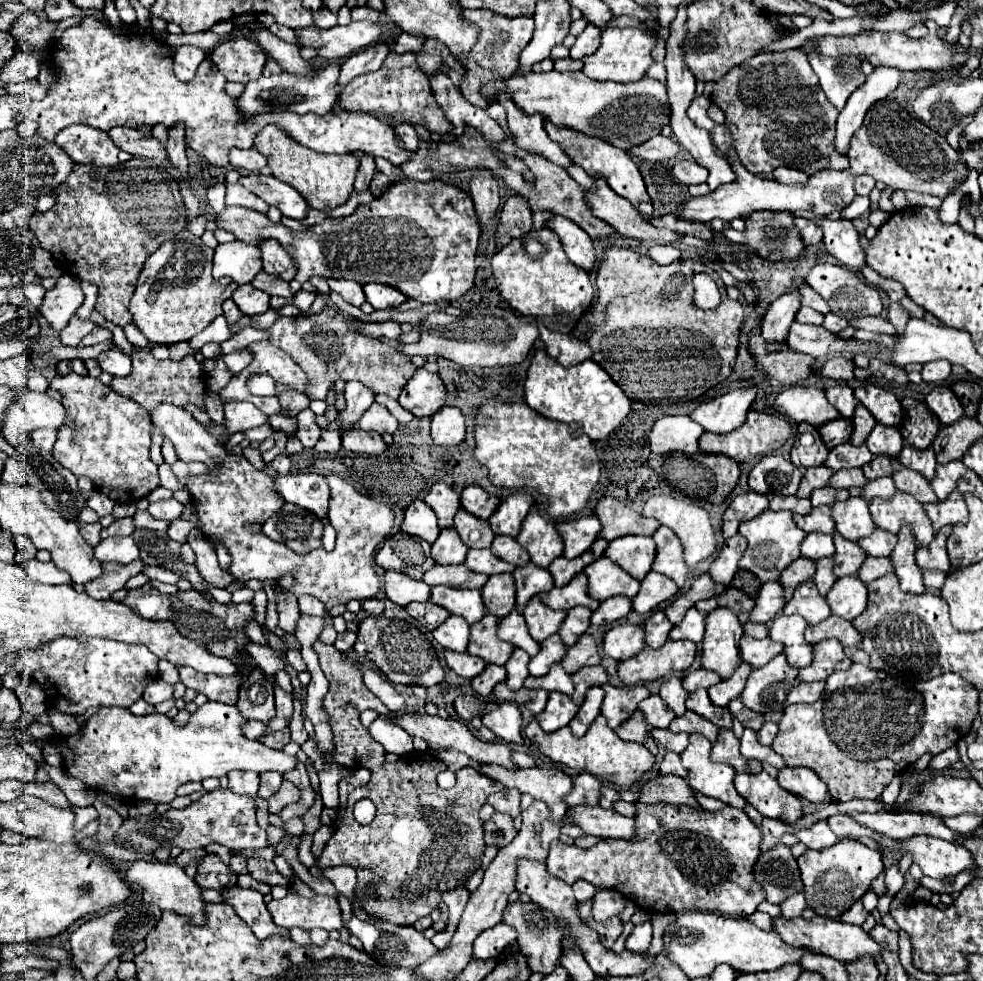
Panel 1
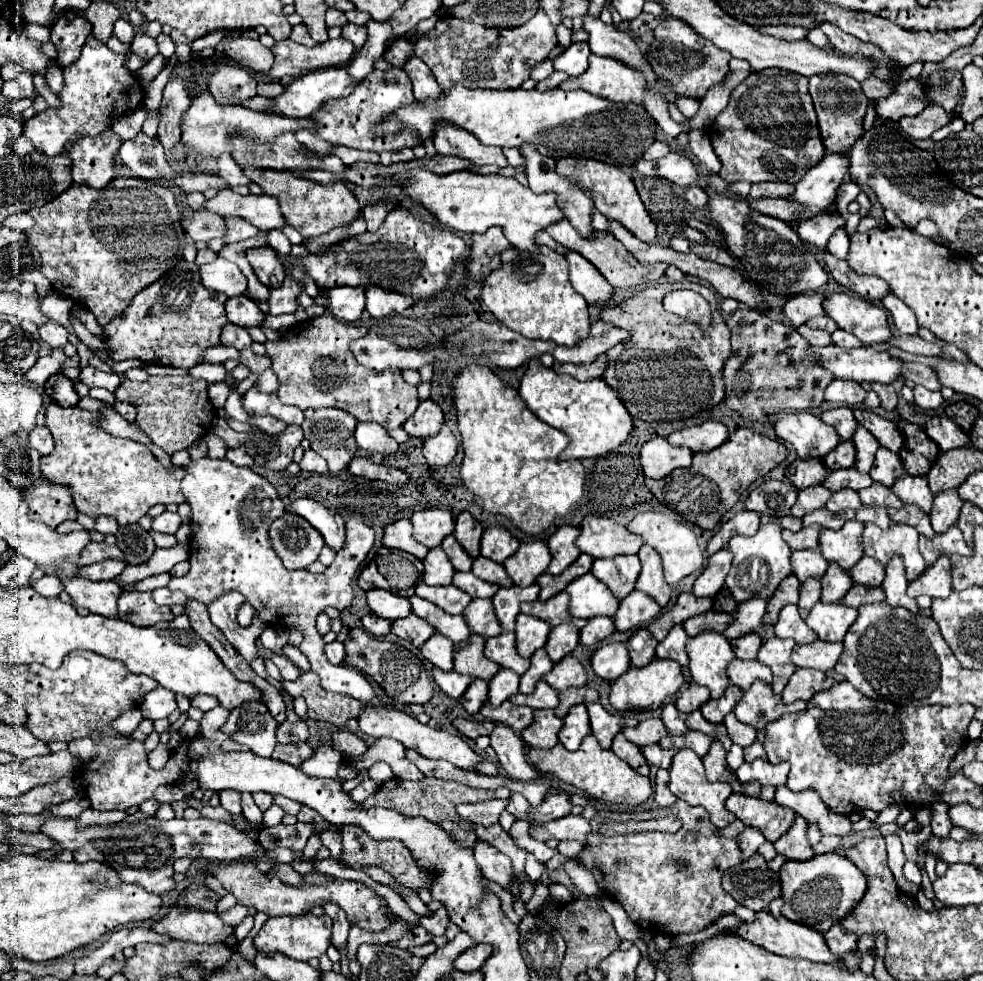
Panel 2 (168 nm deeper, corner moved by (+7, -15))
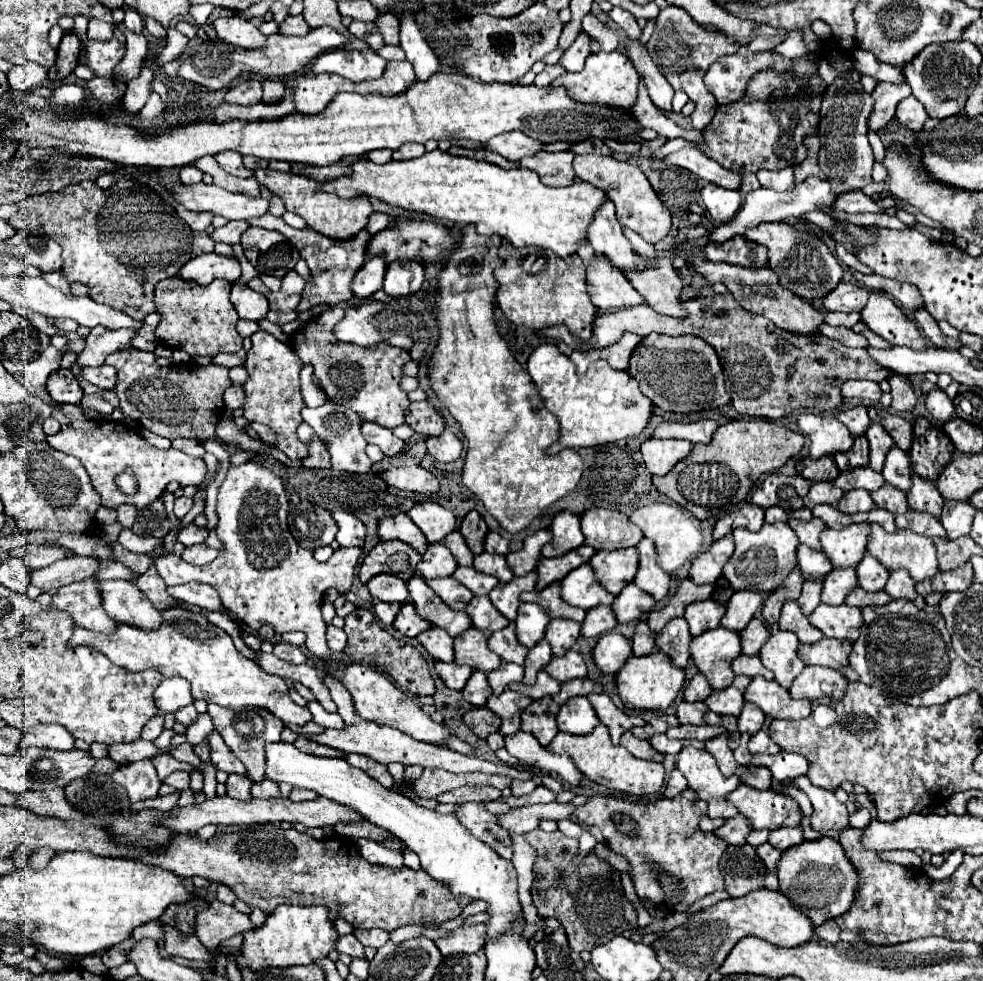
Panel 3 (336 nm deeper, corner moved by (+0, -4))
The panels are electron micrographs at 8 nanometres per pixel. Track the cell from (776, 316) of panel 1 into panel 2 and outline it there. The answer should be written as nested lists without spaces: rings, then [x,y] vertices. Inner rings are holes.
[[[800,294],[800,296],[794,296],[794,298],[790,298],[784,304],[782,314],[792,322],[792,326],[800,326],[808,318],[824,314],[824,310],[822,310],[822,296],[820,294],[810,294],[810,296]]]

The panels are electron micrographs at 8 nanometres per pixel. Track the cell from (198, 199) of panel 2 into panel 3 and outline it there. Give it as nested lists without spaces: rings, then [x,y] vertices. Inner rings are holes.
[[[185,165],[185,167],[181,167],[181,171],[179,171],[179,179],[181,179],[181,183],[185,183],[185,185],[195,185],[195,183],[201,181],[201,177],[203,177],[203,173],[201,173],[195,165]]]

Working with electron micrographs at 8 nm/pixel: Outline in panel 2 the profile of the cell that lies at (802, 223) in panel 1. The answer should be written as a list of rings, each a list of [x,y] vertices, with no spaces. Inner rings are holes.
[[[818,214],[818,216],[810,218],[810,220],[798,222],[796,232],[810,246],[816,246],[818,250],[824,250],[828,240],[830,240],[830,236],[840,226],[844,226],[844,220],[842,220],[840,214],[836,214],[836,216],[820,216]]]

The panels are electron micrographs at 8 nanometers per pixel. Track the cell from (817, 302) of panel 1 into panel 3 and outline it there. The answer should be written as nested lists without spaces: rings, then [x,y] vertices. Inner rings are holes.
[[[825,313],[829,325],[841,325],[841,327],[853,327],[855,323],[861,321],[859,313]]]

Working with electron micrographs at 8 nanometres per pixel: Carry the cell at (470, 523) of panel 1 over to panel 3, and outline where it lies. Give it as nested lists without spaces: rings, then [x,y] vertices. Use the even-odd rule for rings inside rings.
[[[453,531],[445,537],[445,545],[449,547],[449,551],[453,553],[457,565],[463,565],[463,567],[471,567],[473,565],[473,553],[469,551],[463,535],[459,531]]]

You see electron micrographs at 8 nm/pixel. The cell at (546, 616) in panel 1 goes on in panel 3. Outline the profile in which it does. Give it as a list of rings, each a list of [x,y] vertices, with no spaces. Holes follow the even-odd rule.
[[[521,603],[517,617],[515,617],[519,643],[531,649],[535,643],[539,643],[543,639],[549,621],[551,619],[547,617],[547,613],[543,613],[543,609],[539,609],[539,605]]]

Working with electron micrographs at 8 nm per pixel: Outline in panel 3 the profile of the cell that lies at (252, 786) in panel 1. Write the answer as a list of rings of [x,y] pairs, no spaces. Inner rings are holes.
[[[229,775],[227,779],[227,795],[233,797],[233,799],[239,799],[239,801],[247,801],[251,799],[251,781],[245,777],[245,775]]]

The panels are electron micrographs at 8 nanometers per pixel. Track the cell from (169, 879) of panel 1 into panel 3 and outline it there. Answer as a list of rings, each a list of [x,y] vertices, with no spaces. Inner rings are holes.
[[[213,901],[209,903],[207,913],[199,913],[195,935],[209,951],[215,951],[221,941],[251,929],[255,929],[255,925],[247,915],[239,913],[233,905]]]

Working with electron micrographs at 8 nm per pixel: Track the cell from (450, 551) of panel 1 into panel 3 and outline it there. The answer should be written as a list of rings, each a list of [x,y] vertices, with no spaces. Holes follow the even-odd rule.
[[[443,543],[429,545],[423,553],[423,561],[415,567],[415,571],[423,579],[435,579],[435,577],[449,577],[453,575],[457,563],[451,557],[451,551]]]

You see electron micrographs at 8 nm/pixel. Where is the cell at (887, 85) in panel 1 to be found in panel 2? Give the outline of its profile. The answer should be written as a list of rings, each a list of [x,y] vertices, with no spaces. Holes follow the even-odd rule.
[[[826,154],[800,184],[796,184],[796,196],[792,198],[802,206],[810,208],[810,216],[818,214],[820,208],[826,208],[836,198],[836,188],[844,182],[848,174],[848,156],[846,154]]]

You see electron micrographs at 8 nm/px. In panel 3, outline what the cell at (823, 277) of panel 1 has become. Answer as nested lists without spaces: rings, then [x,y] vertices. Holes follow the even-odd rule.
[[[871,293],[861,317],[873,333],[893,345],[915,351],[925,351],[929,347],[919,327],[883,293]]]

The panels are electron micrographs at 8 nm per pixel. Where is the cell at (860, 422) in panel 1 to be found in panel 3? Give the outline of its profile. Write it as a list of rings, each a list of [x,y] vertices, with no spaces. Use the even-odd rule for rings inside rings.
[[[873,423],[873,425],[867,429],[865,437],[869,439],[869,445],[871,445],[869,467],[871,467],[873,471],[881,471],[881,469],[883,469],[883,463],[885,463],[885,455],[889,453],[889,449],[891,449],[895,443],[891,441],[891,435],[889,435],[881,425],[877,425],[877,423]]]

